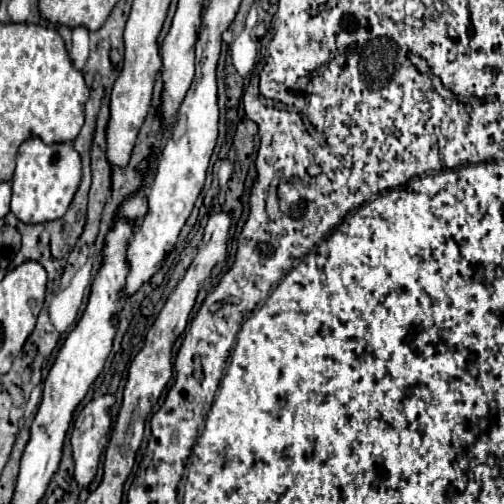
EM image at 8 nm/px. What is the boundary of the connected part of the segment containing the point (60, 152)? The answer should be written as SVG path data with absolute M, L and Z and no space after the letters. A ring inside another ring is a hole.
M29 138L27 142L21 144L17 152L17 168L11 180L13 186L11 212L17 216L17 220L25 224L43 224L59 220L67 212L73 194L79 186L79 180L81 162L71 142L47 146L39 138Z

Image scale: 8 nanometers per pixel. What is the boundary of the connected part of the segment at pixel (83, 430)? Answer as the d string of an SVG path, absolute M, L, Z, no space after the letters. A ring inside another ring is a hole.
M111 394L91 400L75 418L71 432L71 450L75 462L75 482L79 488L87 488L97 474L101 454L109 442L111 416L109 408L115 404Z

